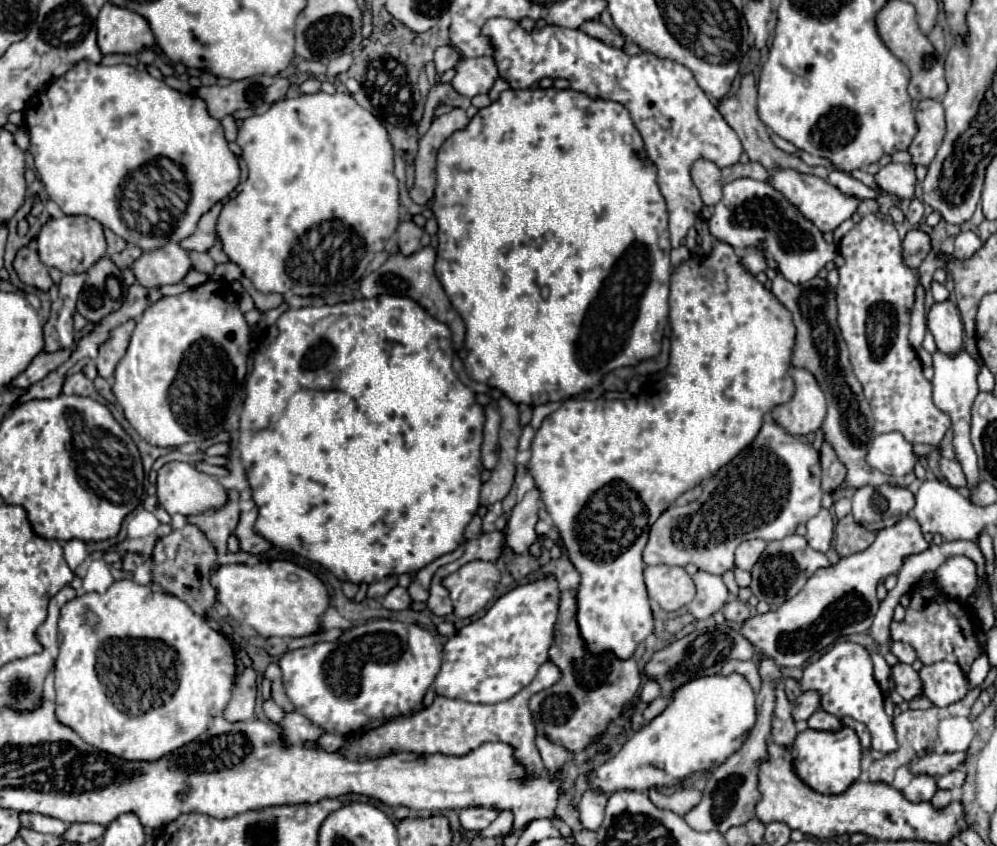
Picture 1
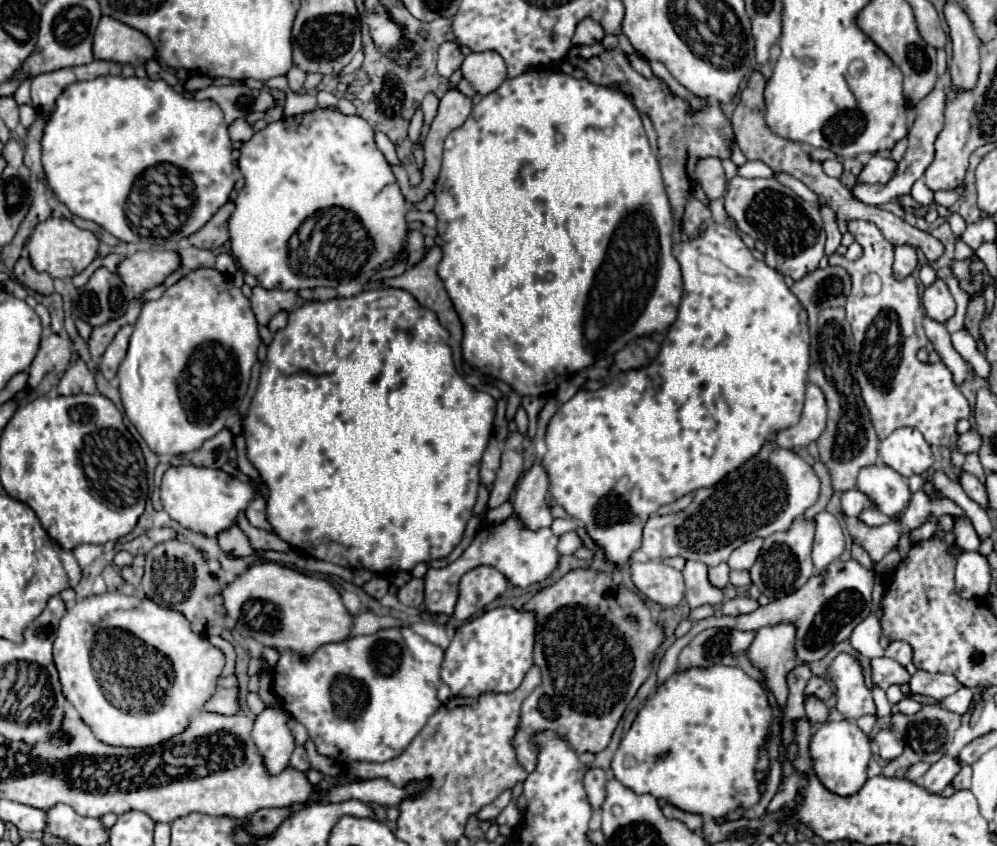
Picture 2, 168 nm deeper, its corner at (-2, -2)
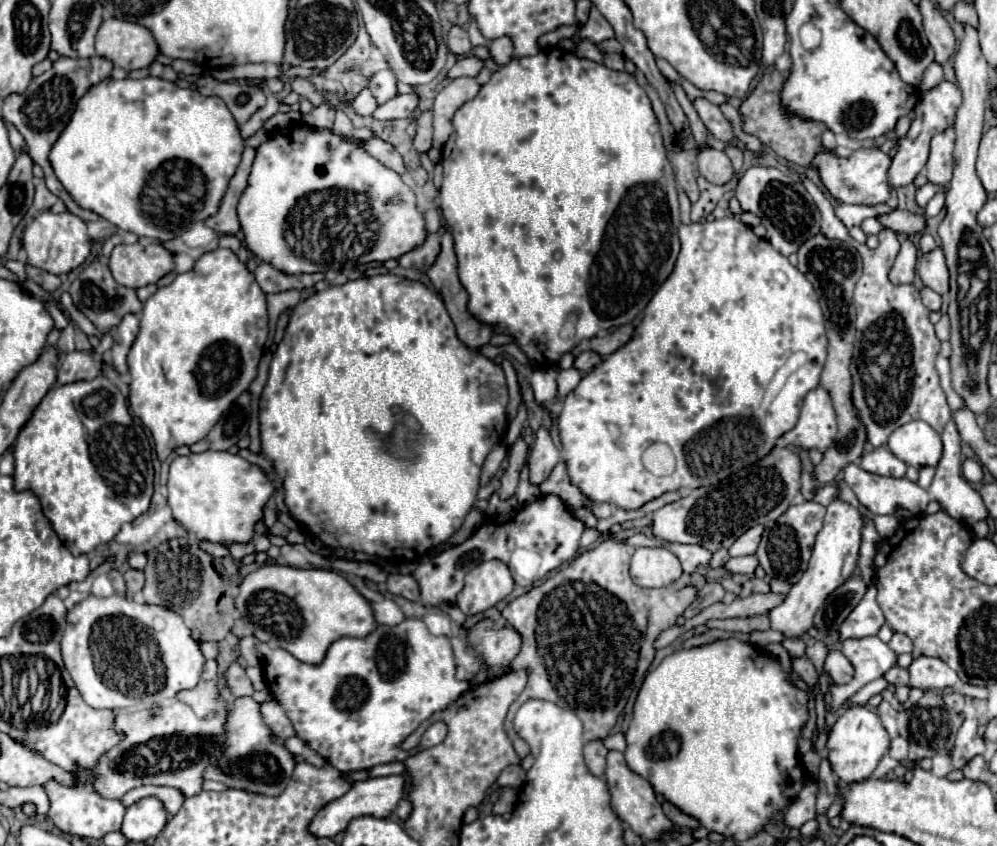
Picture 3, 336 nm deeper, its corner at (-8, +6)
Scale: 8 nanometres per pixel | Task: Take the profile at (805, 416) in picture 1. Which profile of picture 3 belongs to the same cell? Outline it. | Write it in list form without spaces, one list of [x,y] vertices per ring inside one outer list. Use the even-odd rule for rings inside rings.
[[[815,388],[811,390],[807,396],[805,396],[805,402],[803,402],[803,408],[801,408],[801,414],[799,414],[799,420],[795,424],[793,430],[789,430],[787,434],[783,434],[779,438],[779,446],[797,446],[797,448],[803,448],[803,450],[819,450],[819,452],[825,452],[833,440],[835,440],[835,434],[837,434],[837,418],[835,418],[835,408],[833,408],[833,402],[831,402],[831,396],[825,388]]]

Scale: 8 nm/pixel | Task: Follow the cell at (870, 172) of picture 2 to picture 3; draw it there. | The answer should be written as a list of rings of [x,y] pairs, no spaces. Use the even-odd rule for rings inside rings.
[[[859,148],[849,158],[839,158],[833,152],[823,150],[815,154],[811,166],[819,172],[821,184],[839,204],[881,204],[891,196],[891,186],[887,180],[891,158],[879,148]]]

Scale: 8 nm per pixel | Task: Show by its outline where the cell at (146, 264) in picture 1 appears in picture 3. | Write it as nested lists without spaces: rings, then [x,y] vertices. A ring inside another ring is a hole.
[[[119,244],[109,256],[109,268],[117,280],[127,288],[141,288],[155,284],[173,270],[173,256],[161,244]]]

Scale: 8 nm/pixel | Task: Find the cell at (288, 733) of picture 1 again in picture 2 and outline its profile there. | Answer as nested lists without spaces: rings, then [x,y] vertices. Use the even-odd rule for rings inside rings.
[[[265,708],[253,726],[253,740],[261,756],[265,756],[265,768],[269,772],[281,772],[289,764],[295,750],[295,738],[289,728],[291,716],[285,710]]]

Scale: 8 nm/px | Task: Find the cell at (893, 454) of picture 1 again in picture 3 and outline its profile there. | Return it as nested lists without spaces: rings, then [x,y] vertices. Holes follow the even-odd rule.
[[[923,420],[897,428],[887,442],[889,450],[909,466],[937,466],[941,458],[941,436]]]

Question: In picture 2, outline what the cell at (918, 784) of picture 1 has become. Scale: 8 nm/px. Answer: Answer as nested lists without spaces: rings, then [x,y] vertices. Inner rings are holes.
[[[943,756],[939,762],[935,762],[923,776],[923,782],[921,786],[927,790],[927,792],[933,792],[933,794],[941,794],[941,790],[951,784],[953,776],[959,772],[961,764],[957,764],[957,758],[951,758],[951,756]]]

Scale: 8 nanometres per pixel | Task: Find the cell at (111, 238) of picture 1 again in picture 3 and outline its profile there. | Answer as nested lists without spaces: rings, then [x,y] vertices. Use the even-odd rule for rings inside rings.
[[[91,56],[91,58],[85,58],[85,60],[73,60],[73,58],[59,58],[57,62],[53,62],[53,68],[43,72],[41,76],[35,76],[29,86],[25,88],[25,92],[21,94],[9,94],[3,98],[3,118],[13,124],[21,136],[25,138],[27,142],[27,148],[29,148],[29,156],[35,164],[39,164],[45,172],[45,182],[47,182],[47,188],[51,192],[55,192],[55,196],[59,196],[67,210],[83,220],[97,220],[97,214],[91,212],[91,210],[85,210],[81,208],[79,204],[75,204],[75,200],[69,196],[69,192],[59,184],[51,164],[49,164],[49,150],[53,148],[53,144],[57,142],[59,134],[65,130],[69,118],[73,116],[75,112],[75,106],[77,102],[81,100],[81,96],[97,82],[105,80],[113,70],[113,64],[109,60],[103,60],[101,56]]]

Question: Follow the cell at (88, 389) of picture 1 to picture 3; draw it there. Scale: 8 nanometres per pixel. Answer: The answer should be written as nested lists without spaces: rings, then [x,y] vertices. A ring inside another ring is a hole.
[[[69,352],[63,356],[59,368],[57,368],[57,384],[69,384],[77,380],[93,380],[99,376],[99,366],[87,352]]]

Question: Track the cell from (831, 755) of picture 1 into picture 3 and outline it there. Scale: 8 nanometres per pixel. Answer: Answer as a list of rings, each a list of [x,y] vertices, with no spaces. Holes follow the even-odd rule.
[[[851,706],[835,722],[835,726],[829,734],[829,740],[827,740],[827,748],[829,748],[829,762],[833,766],[833,772],[841,780],[845,780],[849,784],[863,782],[873,774],[879,760],[889,750],[889,734],[883,728],[879,716],[875,712],[871,712],[867,706]]]

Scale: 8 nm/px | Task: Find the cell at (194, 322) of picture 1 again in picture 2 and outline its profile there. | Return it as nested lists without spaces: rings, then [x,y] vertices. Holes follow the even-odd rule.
[[[197,268],[167,288],[159,300],[147,302],[135,324],[127,356],[117,372],[125,414],[147,446],[159,456],[173,456],[193,452],[193,448],[199,448],[205,440],[221,432],[229,418],[237,414],[247,394],[259,342],[257,320],[249,300],[217,270]]]

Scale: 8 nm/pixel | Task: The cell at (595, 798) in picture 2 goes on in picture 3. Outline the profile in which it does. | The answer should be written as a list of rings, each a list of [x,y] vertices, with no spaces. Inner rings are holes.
[[[603,740],[587,742],[585,748],[583,748],[583,754],[585,754],[587,768],[595,776],[603,776],[603,772],[605,772],[605,756],[607,756],[607,748],[603,746]]]

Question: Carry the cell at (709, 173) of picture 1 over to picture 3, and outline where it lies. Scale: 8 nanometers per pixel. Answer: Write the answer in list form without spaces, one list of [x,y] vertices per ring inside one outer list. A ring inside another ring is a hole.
[[[705,148],[699,154],[699,174],[707,178],[711,184],[727,184],[735,170],[725,152],[715,148]]]

